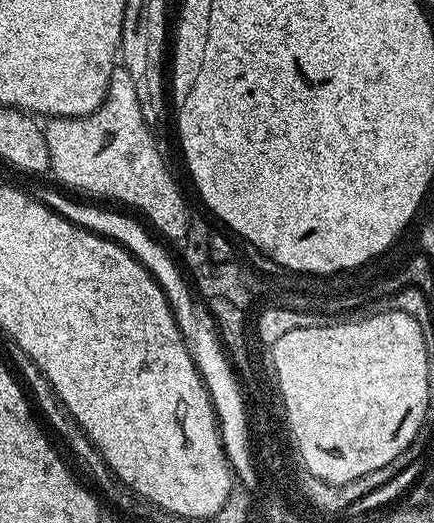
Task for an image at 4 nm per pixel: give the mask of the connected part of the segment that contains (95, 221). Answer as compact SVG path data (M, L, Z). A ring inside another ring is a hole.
M72 199L51 200L50 206L57 215L62 216L64 219L72 220L72 222L78 224L79 227L85 227L87 231L92 231L95 233L95 235L102 235L105 239L111 239L113 243L120 244L120 246L126 248L126 250L128 250L133 257L140 260L140 263L143 265L143 267L145 267L147 271L152 274L152 278L155 279L163 289L164 295L168 298L168 304L172 306L172 312L176 318L177 325L180 326L181 333L183 333L185 337L192 336L194 329L198 329L198 325L200 324L201 320L198 318L198 316L196 316L196 307L194 304L192 304L191 293L188 292L188 289L190 290L189 284L184 284L185 276L182 274L182 271L182 276L180 276L180 271L178 268L176 268L175 261L172 260L171 257L168 256L167 253L164 252L163 249L160 248L159 245L156 244L155 241L152 240L151 237L148 236L147 233L144 232L134 220L131 219L131 217L133 218L131 214L128 214L129 216L119 215L119 213L116 211L103 211L103 209L100 207L87 207L86 204L75 203L75 201Z

